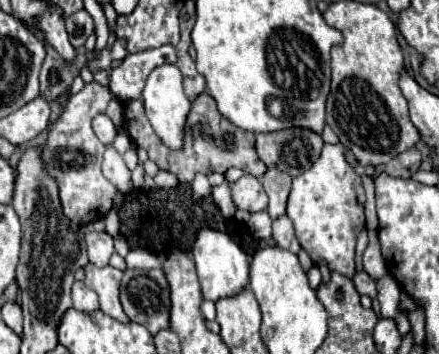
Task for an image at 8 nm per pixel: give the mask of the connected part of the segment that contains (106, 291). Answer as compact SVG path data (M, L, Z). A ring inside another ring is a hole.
M87 263L83 271L85 271L85 285L99 295L101 311L121 323L127 323L129 317L123 313L119 303L119 283L121 283L123 271L111 265L95 267L93 263Z

